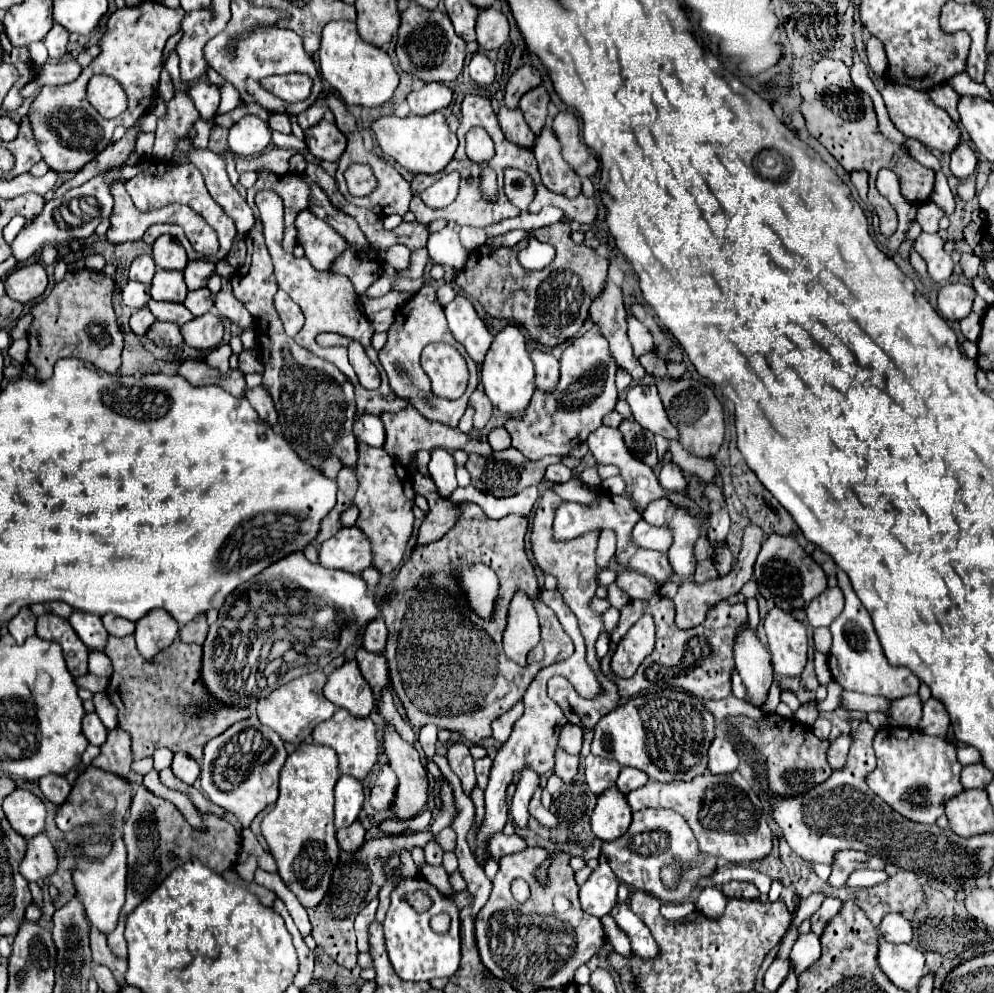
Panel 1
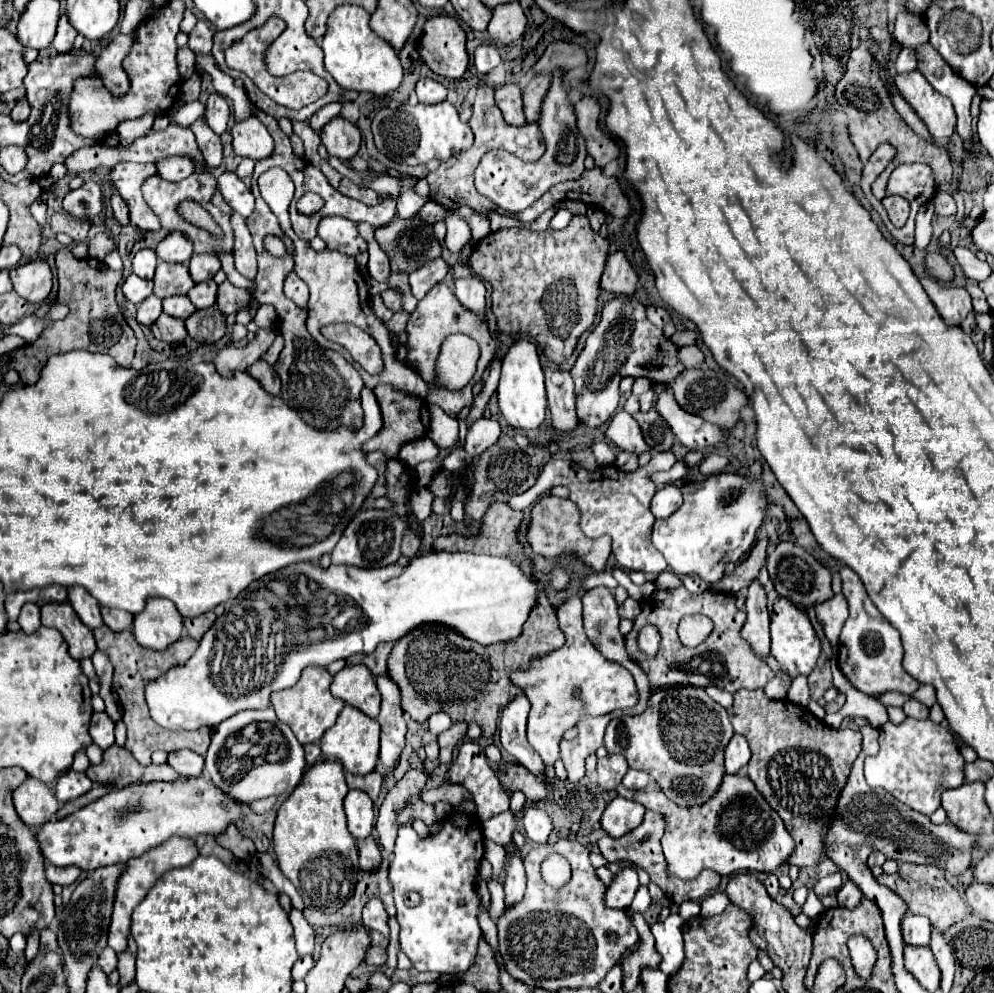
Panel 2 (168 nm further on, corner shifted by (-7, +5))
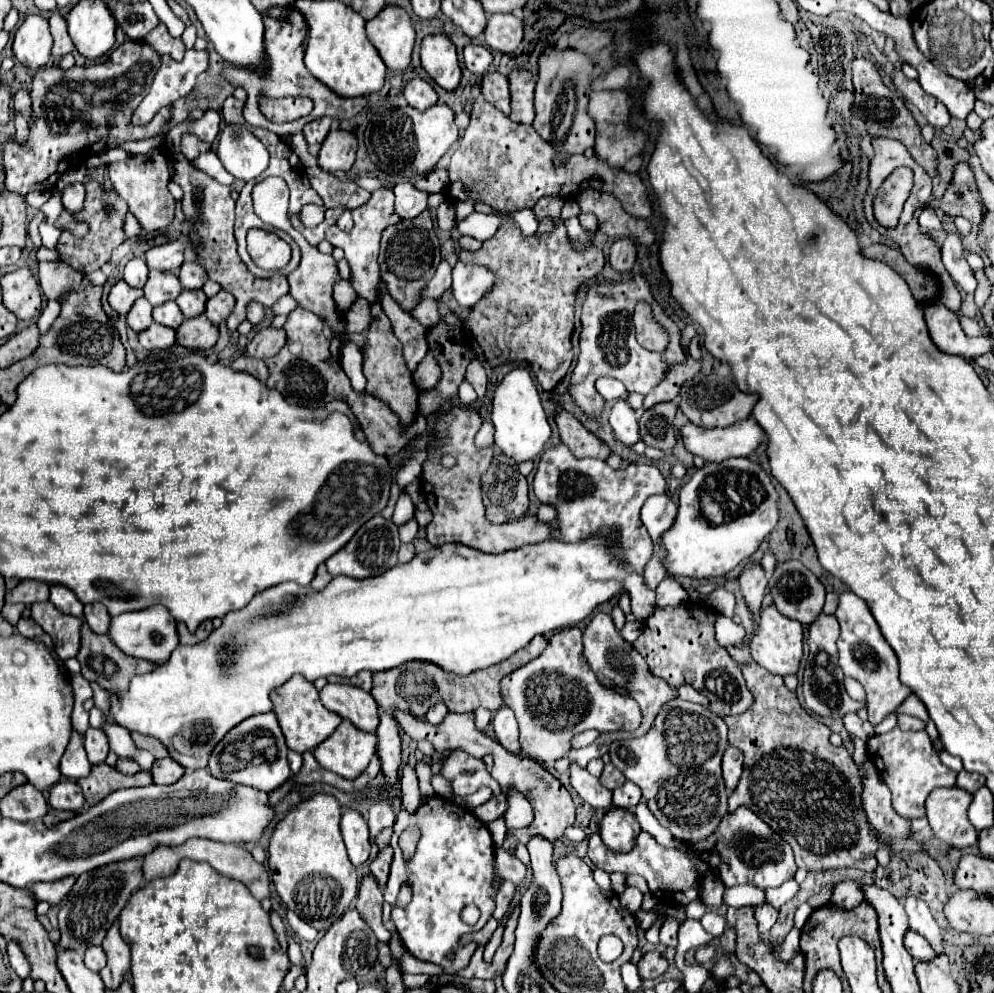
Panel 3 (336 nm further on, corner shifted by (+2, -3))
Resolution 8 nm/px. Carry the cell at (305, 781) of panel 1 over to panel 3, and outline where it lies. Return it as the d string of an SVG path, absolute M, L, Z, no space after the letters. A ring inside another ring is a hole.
M313 793L281 819L269 843L269 869L277 895L317 931L329 929L359 893L357 869L351 865L341 833L341 809L333 795Z

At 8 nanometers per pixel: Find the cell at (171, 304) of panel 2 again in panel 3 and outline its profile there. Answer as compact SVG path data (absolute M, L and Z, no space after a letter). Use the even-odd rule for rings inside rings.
M167 301L167 303L153 309L153 321L163 323L165 327L177 329L183 323L183 313L175 301Z

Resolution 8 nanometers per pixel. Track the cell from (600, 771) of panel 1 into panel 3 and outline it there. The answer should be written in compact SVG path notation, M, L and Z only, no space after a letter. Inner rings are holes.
M607 763L603 773L601 773L601 785L607 787L607 789L617 789L625 783L627 779L623 777L623 773L613 765L613 763Z

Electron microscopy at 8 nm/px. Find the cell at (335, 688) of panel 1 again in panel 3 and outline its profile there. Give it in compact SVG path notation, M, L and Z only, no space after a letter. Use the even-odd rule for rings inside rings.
M325 685L321 701L329 711L351 721L357 729L375 733L379 725L379 705L371 693L351 685Z

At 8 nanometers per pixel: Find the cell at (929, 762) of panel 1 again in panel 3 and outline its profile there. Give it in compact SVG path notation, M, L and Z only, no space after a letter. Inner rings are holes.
M895 727L893 731L889 731L885 735L871 737L867 743L867 749L869 749L869 759L875 763L881 779L891 789L895 811L905 819L925 815L925 799L933 789L955 785L957 773L941 763L939 753L933 747L933 743L925 731L907 731L905 733L899 727Z

